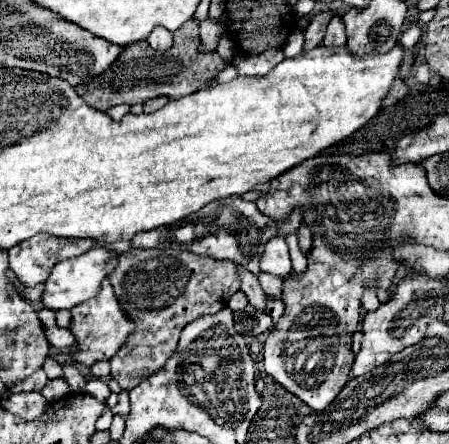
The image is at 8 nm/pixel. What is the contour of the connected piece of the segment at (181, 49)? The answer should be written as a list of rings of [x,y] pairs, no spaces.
[[[191,19],[175,31],[175,43],[169,51],[157,53],[147,45],[147,41],[137,41],[137,45],[127,45],[117,63],[113,65],[113,69],[109,69],[109,73],[103,73],[101,77],[95,77],[85,85],[79,85],[77,93],[91,107],[99,111],[107,111],[109,107],[115,107],[119,103],[127,105],[145,103],[147,99],[159,95],[167,95],[169,99],[181,99],[183,95],[189,95],[213,83],[221,73],[221,69],[229,65],[229,61],[221,59],[217,51],[203,53],[199,47],[201,47],[199,23]]]

